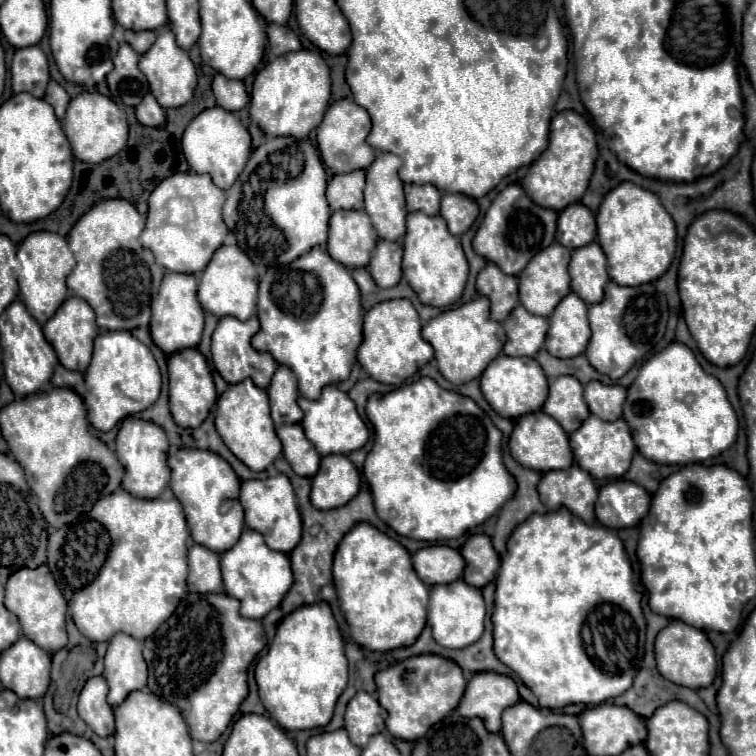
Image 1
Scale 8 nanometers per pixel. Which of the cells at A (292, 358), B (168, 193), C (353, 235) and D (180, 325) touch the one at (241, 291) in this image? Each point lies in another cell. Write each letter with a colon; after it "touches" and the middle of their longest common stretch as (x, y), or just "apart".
A: touches (257, 293)
B: touches (211, 258)
C: apart
D: touches (196, 295)

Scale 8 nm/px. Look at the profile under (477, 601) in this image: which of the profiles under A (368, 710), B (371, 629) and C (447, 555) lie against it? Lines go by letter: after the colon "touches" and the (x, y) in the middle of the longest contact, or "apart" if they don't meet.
A: apart
B: touches (426, 606)
C: touches (445, 584)

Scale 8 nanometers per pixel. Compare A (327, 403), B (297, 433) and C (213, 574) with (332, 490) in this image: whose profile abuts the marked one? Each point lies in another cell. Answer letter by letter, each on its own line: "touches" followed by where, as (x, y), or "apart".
A: touches (334, 453)
B: touches (318, 468)
C: apart

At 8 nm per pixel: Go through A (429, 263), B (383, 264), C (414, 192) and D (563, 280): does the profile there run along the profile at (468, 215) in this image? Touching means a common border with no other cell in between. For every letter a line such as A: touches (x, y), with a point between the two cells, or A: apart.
A: touches (447, 225)
B: apart
C: touches (440, 203)
D: apart

